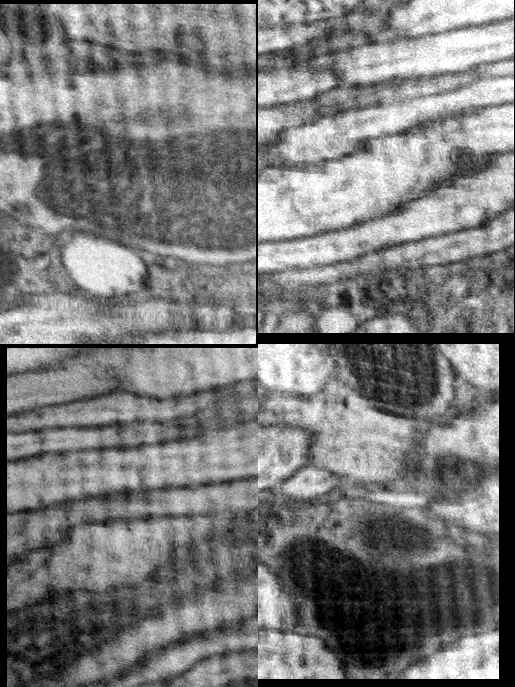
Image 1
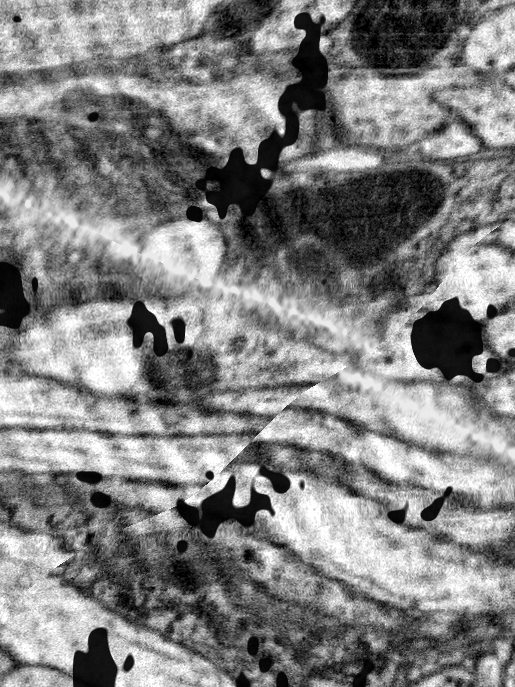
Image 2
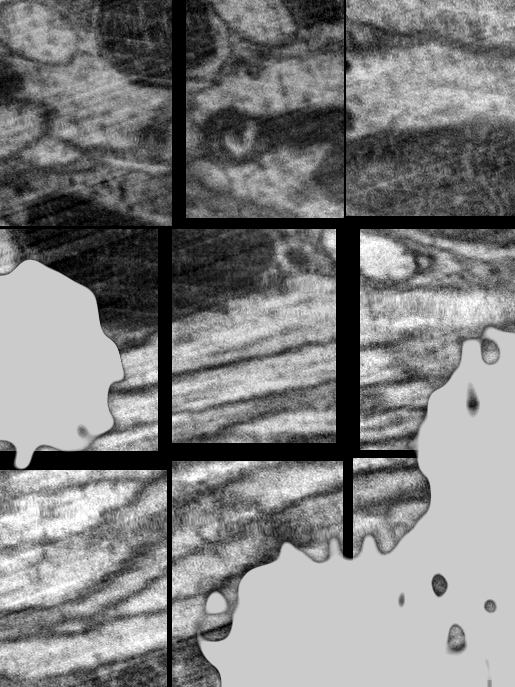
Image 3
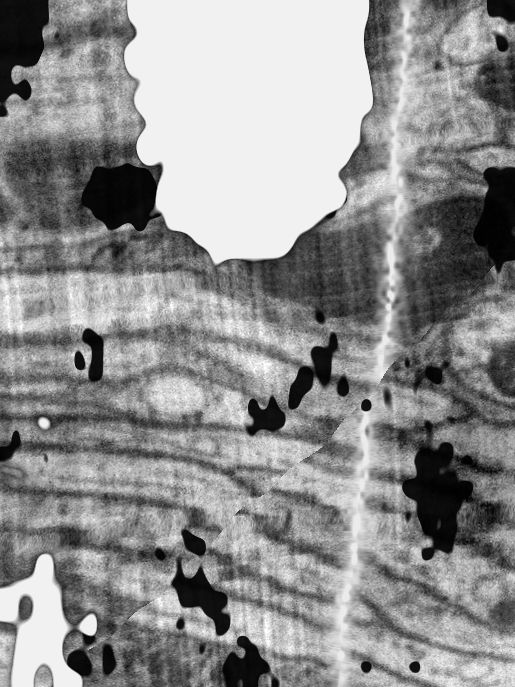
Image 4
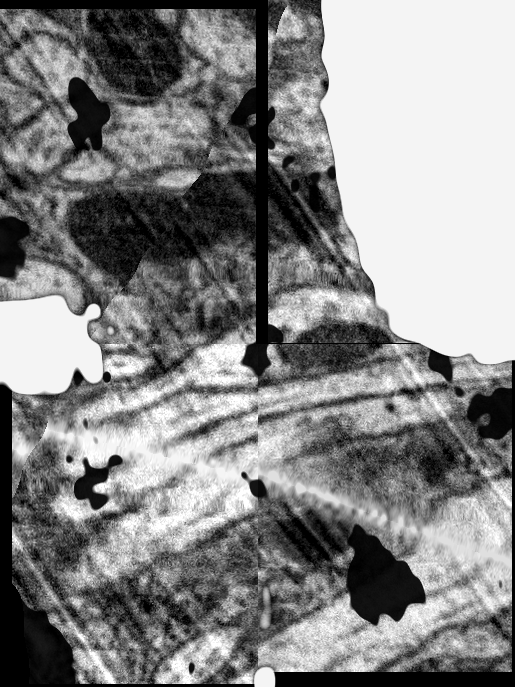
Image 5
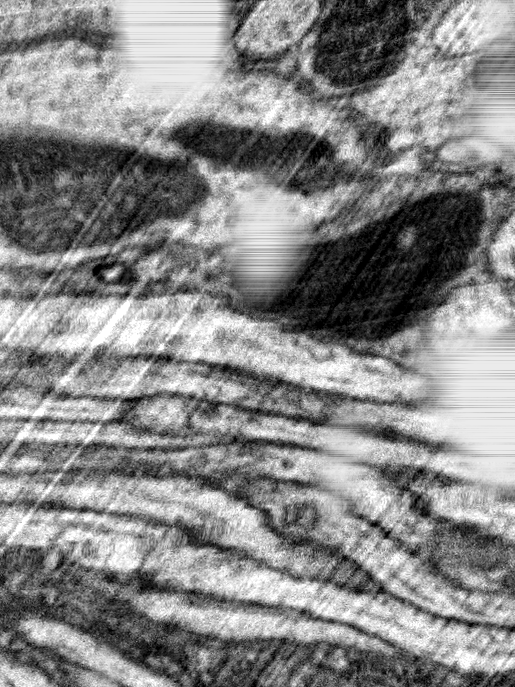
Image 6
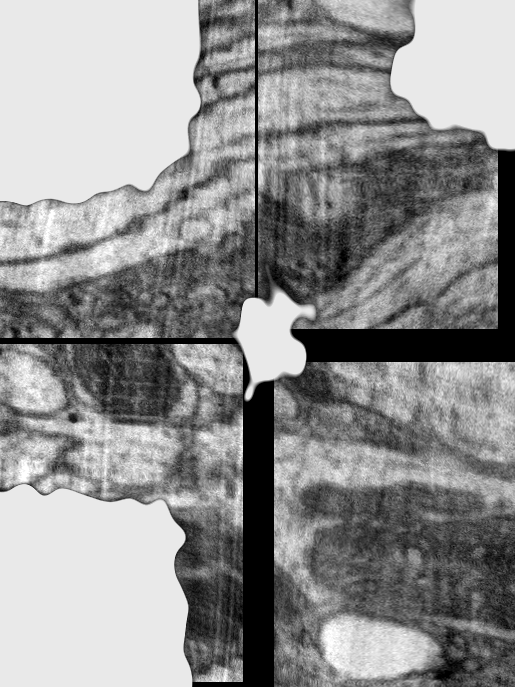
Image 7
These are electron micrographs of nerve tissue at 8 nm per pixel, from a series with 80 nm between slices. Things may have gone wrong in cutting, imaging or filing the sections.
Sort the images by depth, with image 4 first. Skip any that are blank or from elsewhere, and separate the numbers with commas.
4, 6, 3, 1, 7, 2, 5

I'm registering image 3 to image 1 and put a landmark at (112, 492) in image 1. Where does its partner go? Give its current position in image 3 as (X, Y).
(369, 480)

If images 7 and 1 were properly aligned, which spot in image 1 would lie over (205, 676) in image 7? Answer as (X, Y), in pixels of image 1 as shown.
(433, 668)

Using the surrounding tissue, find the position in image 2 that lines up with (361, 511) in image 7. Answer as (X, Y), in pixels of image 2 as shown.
(181, 133)

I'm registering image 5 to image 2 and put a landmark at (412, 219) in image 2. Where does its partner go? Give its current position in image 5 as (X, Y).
(102, 243)

